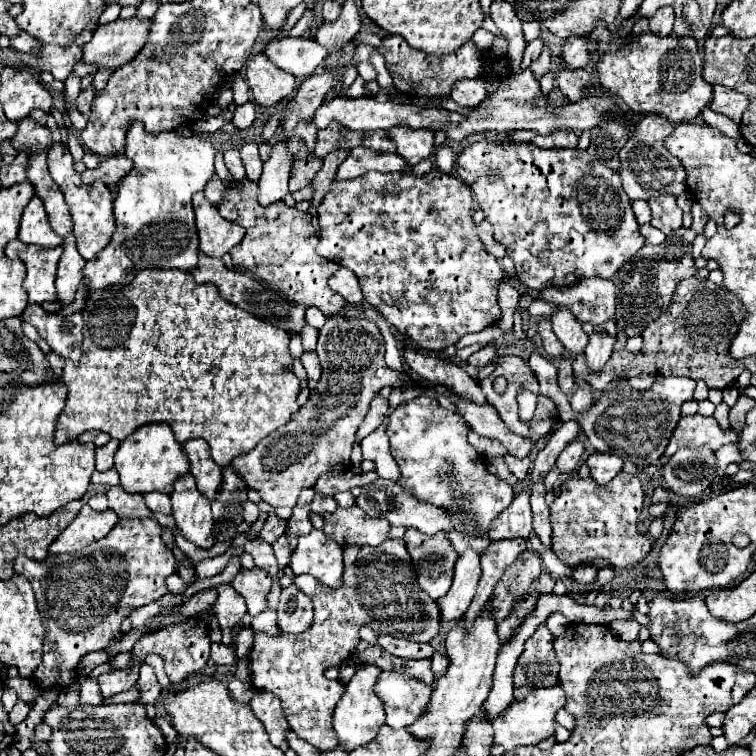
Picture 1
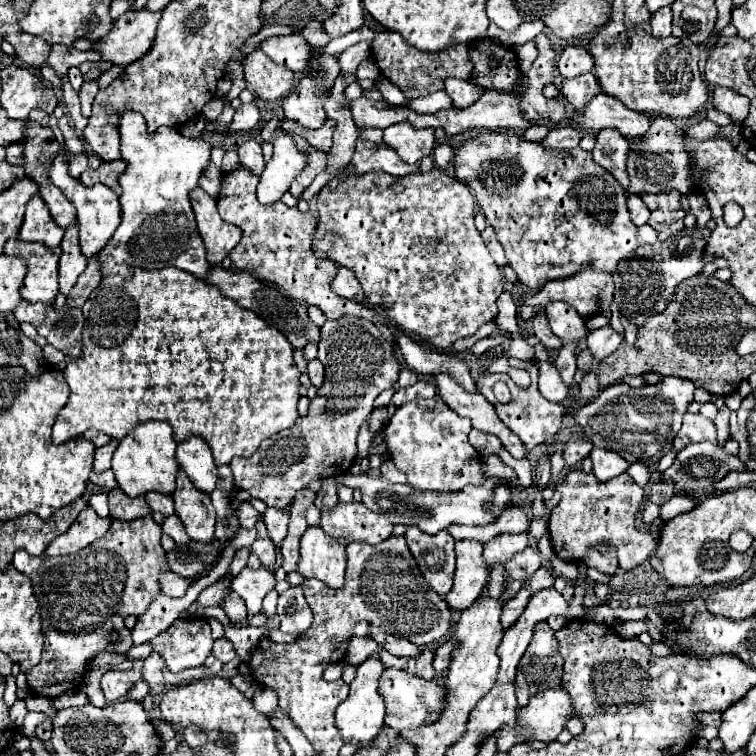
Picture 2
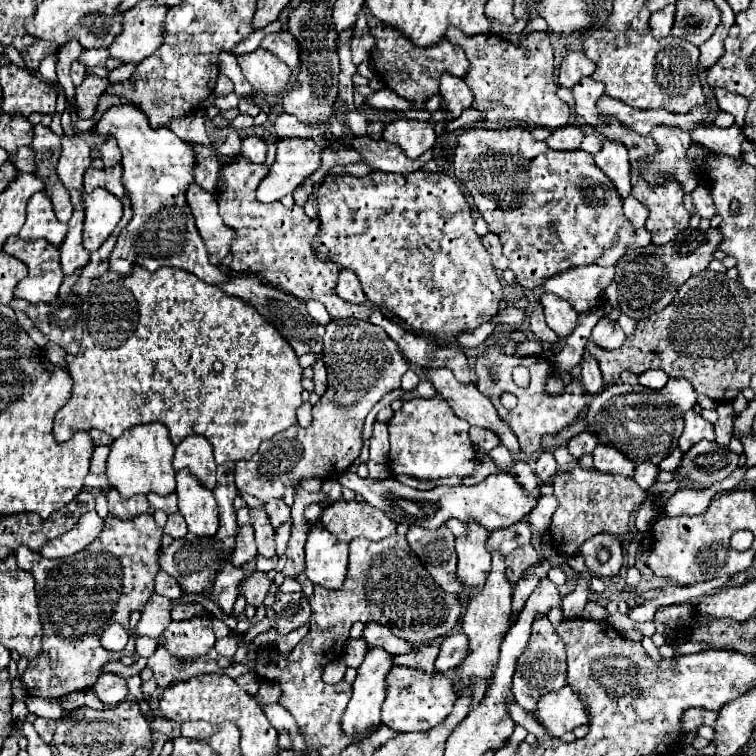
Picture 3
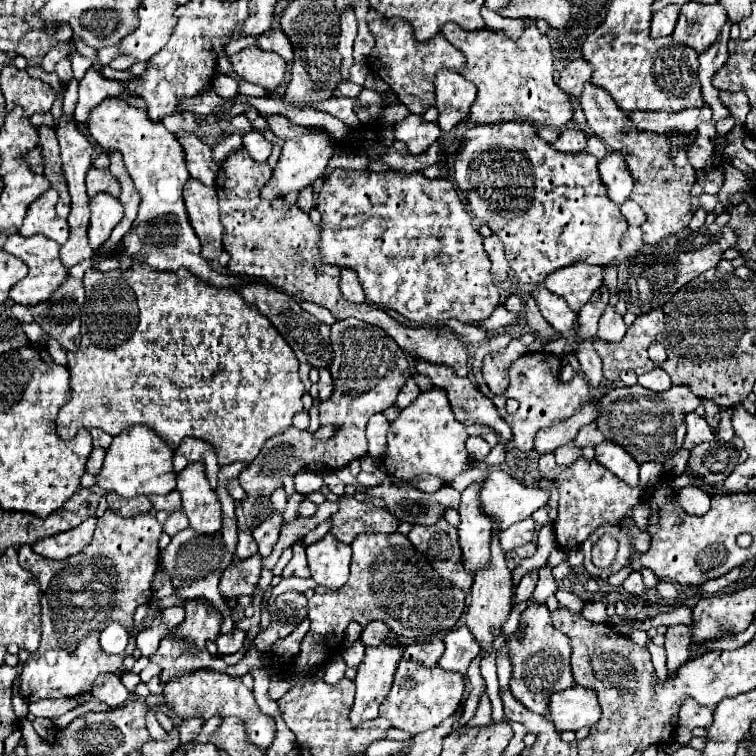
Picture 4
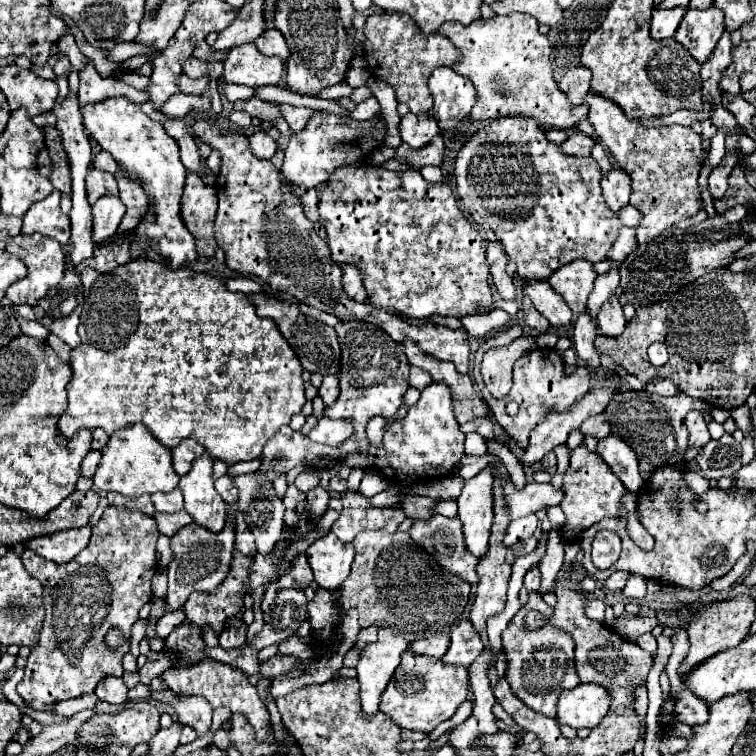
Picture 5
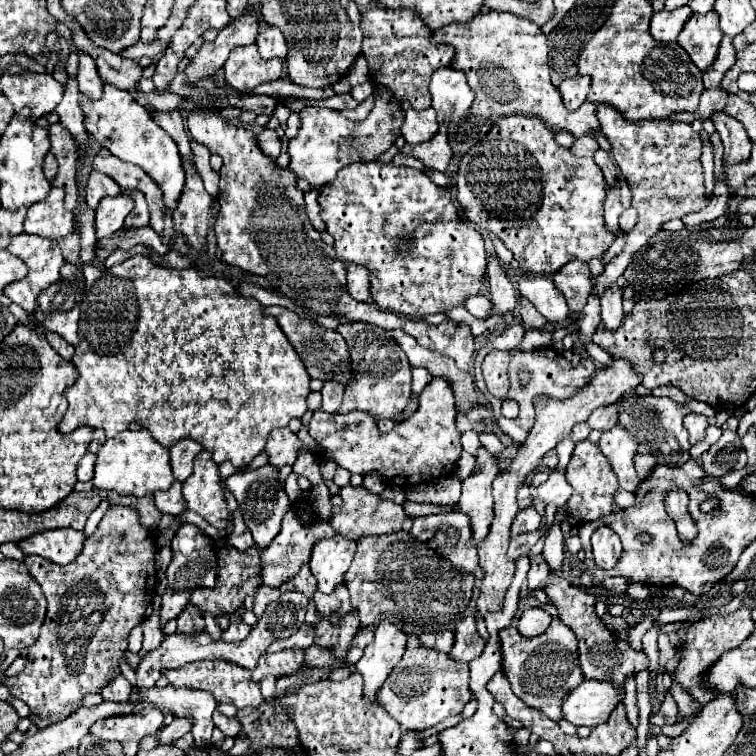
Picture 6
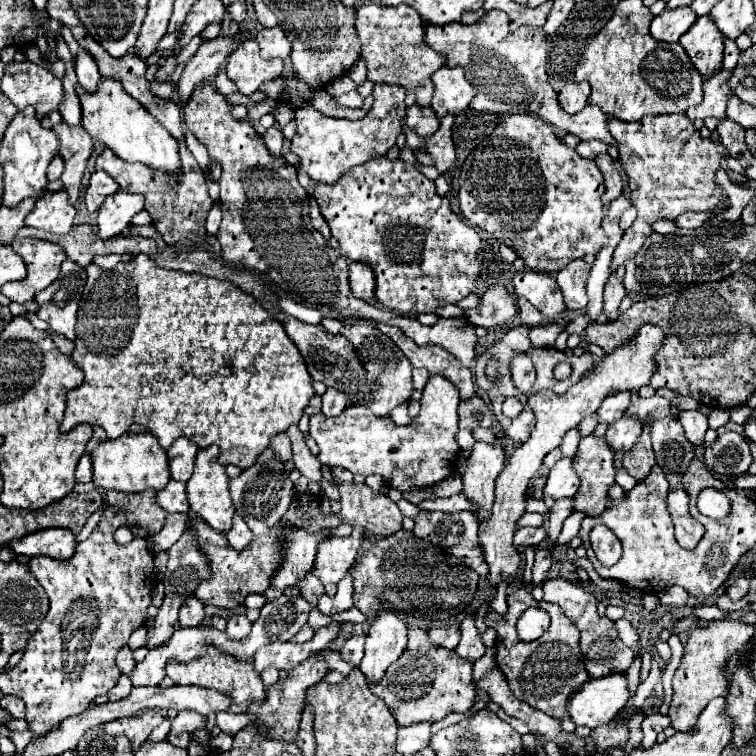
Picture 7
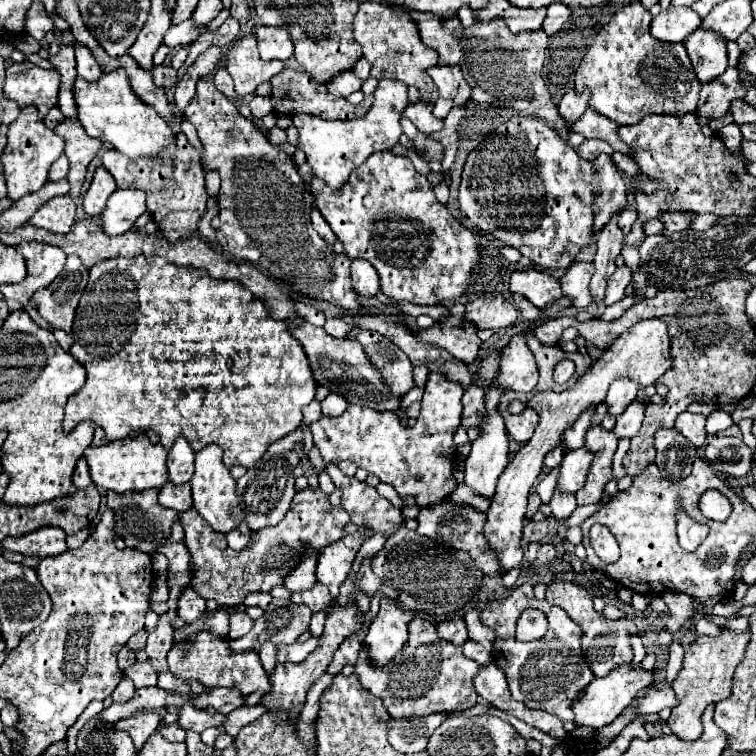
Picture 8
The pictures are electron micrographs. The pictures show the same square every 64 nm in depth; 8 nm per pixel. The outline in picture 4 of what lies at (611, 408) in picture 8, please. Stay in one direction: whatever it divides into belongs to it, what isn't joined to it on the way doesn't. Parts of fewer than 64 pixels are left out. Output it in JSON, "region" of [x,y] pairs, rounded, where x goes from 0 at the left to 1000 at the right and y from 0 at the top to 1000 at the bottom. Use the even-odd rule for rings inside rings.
{"region":[[[780,558],[780,561],[770,563],[767,571],[765,571],[765,577],[762,577],[762,587],[767,593],[772,593],[778,585],[788,590],[788,585],[796,585],[796,582],[799,582],[799,571],[794,571],[791,558]]]}

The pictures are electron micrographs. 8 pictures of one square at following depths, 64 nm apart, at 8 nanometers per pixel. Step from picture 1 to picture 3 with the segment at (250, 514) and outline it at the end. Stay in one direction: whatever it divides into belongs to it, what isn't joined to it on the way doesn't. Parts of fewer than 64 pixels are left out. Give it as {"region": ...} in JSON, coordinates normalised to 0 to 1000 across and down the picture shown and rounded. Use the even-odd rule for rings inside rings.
{"region":[[[323,669],[312,680],[315,680],[315,714],[312,714],[312,728],[307,733],[307,746],[320,749],[331,738],[336,738],[341,730],[339,730],[339,717],[336,717],[336,704],[333,704],[328,672]]]}

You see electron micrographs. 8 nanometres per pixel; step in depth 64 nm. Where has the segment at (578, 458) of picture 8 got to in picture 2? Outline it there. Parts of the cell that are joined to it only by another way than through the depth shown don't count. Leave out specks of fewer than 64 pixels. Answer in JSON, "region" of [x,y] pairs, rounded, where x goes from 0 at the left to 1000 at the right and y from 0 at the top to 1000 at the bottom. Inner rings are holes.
{"region":[[[479,627],[474,635],[474,646],[479,648],[479,667],[492,672],[492,677],[503,677],[519,688],[519,693],[537,693],[537,696],[553,696],[556,701],[566,706],[577,706],[582,701],[590,701],[595,693],[622,693],[622,696],[643,696],[656,690],[656,680],[648,677],[646,667],[653,659],[653,648],[659,643],[677,646],[669,632],[643,632],[643,638],[632,643],[614,643],[608,651],[558,651],[540,640],[519,640],[511,632],[492,632],[487,627]]]}

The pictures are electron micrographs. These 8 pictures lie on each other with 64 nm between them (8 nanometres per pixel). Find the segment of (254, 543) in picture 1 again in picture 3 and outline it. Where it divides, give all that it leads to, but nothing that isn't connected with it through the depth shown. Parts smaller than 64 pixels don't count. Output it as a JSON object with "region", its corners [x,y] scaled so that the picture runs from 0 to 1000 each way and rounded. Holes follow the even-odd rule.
{"region":[[[328,672],[333,683],[333,696],[339,704],[339,720],[341,720],[341,733],[349,738],[360,738],[365,730],[365,717],[362,717],[362,696],[357,693],[357,685],[352,680],[352,672]]]}

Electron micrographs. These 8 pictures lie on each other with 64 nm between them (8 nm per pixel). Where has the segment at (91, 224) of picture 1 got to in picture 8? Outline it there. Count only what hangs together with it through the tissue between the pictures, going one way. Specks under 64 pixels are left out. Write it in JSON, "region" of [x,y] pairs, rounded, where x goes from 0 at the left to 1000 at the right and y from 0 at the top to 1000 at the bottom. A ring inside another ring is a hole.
{"region":[[[156,249],[135,280],[135,302],[143,312],[175,304],[177,294],[193,280],[193,257],[185,249]]]}

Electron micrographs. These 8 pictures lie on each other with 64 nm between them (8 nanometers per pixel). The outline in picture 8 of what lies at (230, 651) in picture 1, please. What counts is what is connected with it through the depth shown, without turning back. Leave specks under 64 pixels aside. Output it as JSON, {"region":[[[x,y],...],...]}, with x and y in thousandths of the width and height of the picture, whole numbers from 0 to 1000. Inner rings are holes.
{"region":[[[310,810],[304,815],[304,836],[302,836],[302,844],[317,844],[323,839],[328,839],[336,828],[336,820],[325,812],[325,810]]]}

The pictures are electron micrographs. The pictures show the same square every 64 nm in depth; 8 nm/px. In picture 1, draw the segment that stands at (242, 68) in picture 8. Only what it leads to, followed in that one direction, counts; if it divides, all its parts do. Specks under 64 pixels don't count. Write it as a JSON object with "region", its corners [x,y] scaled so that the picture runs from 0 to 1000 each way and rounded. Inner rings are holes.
{"region":[[[339,71],[325,82],[325,108],[333,116],[339,138],[344,138],[344,140],[365,140],[370,132],[384,130],[389,116],[392,116],[389,101],[370,93],[370,90],[365,90],[349,71]]]}

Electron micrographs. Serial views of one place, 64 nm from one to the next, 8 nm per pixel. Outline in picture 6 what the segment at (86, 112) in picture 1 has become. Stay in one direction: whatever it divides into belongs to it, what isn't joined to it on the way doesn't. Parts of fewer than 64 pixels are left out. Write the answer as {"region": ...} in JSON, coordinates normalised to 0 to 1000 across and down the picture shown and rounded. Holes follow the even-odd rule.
{"region":[[[106,71],[106,85],[103,85],[101,103],[103,103],[103,111],[106,111],[106,122],[111,127],[119,127],[119,130],[132,127],[138,108],[130,101],[130,93],[127,93],[127,85],[124,85],[122,74]],[[217,122],[217,124],[180,124],[177,127],[185,138],[201,138],[206,146],[230,146],[238,140],[238,130],[233,124]]]}

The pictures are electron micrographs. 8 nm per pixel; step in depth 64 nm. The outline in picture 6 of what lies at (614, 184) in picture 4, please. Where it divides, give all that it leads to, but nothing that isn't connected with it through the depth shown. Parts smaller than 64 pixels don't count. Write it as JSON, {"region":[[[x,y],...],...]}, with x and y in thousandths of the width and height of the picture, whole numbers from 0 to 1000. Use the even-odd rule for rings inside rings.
{"region":[[[825,238],[815,241],[815,249],[804,249],[802,251],[802,265],[799,265],[799,299],[804,302],[804,307],[810,307],[812,312],[820,307],[817,299],[817,288],[820,283],[833,272],[833,254],[831,254],[831,243]]]}

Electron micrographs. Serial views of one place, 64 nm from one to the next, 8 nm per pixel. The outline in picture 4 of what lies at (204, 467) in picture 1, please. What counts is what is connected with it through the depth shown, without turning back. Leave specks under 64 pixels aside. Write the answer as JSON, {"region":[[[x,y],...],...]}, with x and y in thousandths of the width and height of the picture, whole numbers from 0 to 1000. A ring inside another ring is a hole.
{"region":[[[243,579],[238,585],[238,590],[230,595],[230,619],[249,616],[254,611],[270,611],[272,624],[275,624],[275,635],[278,635],[280,646],[286,646],[291,614],[288,614],[286,598],[280,598],[280,590],[270,587],[267,582],[259,582],[259,579]]]}

